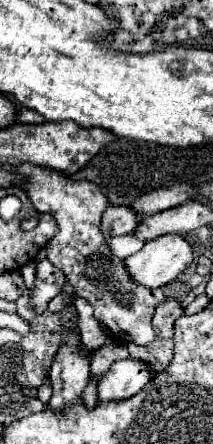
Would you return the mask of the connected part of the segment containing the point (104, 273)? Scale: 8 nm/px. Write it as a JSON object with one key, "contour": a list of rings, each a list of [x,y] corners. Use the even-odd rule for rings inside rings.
{"contour":[[[22,164],[16,170],[28,178],[22,188],[28,192],[34,208],[38,212],[52,214],[60,228],[60,232],[46,244],[46,258],[66,274],[68,284],[76,290],[76,294],[90,302],[90,306],[94,308],[94,318],[104,324],[118,342],[134,342],[140,346],[152,342],[156,334],[150,322],[154,316],[154,308],[166,300],[164,290],[170,288],[176,294],[186,294],[190,292],[190,286],[186,282],[174,280],[162,288],[146,290],[146,286],[136,286],[136,282],[132,282],[124,260],[114,256],[108,248],[110,236],[100,230],[102,212],[110,206],[110,202],[96,184],[76,182],[54,170],[38,168],[32,164]]]}

